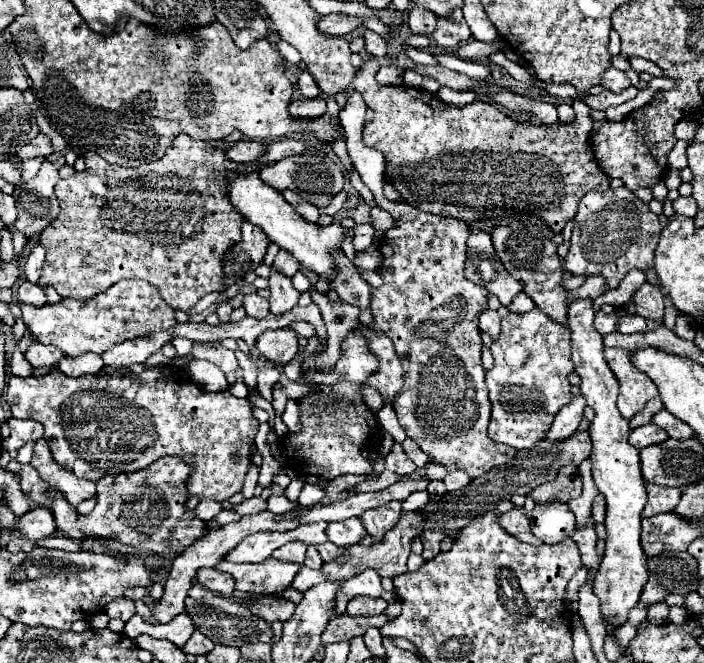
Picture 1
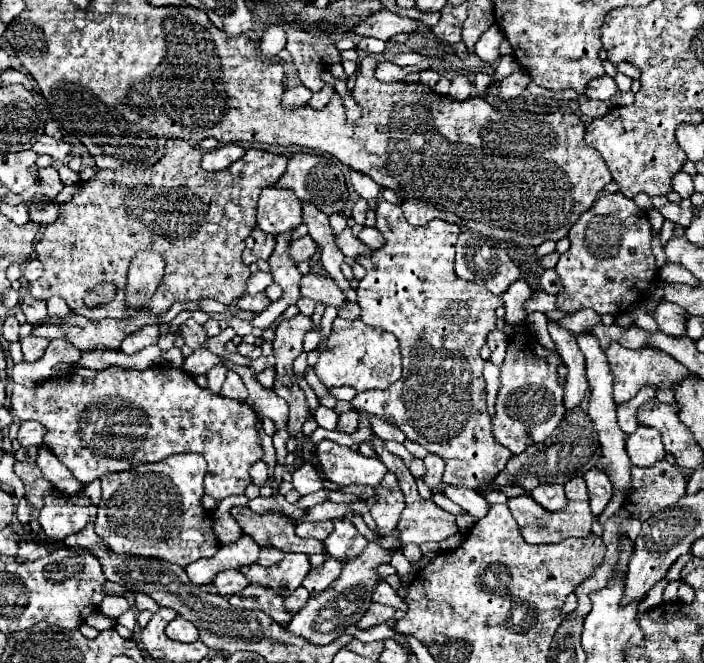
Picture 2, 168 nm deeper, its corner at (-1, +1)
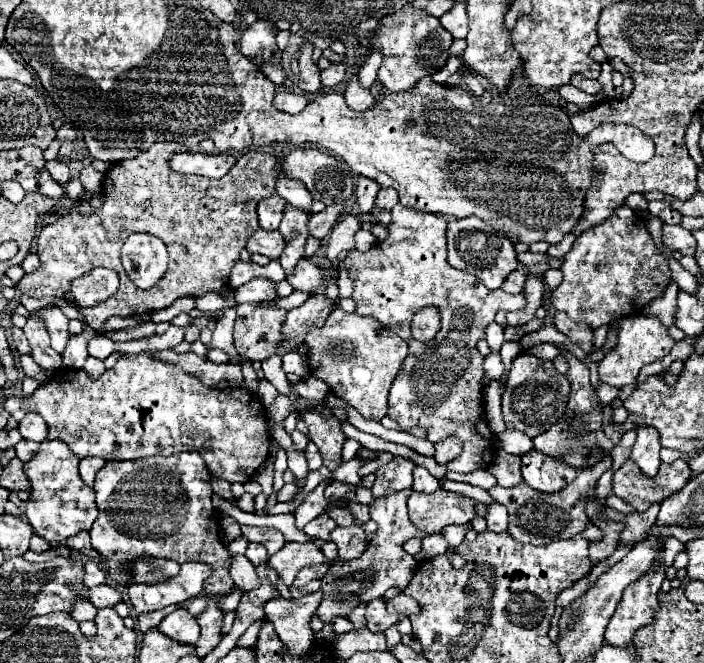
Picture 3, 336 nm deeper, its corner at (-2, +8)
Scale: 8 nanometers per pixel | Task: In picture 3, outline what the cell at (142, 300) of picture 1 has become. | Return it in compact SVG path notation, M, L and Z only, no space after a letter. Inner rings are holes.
M131 234L121 248L121 260L127 274L141 274L133 276L137 286L151 288L167 270L167 246L151 234Z

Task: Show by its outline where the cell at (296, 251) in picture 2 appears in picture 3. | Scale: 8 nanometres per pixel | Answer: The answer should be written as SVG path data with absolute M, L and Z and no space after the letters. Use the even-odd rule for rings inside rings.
M333 204L327 206L323 212L319 214L311 214L307 220L307 228L309 228L309 236L313 238L325 238L329 234L329 230L335 226L339 214L343 212L343 204Z

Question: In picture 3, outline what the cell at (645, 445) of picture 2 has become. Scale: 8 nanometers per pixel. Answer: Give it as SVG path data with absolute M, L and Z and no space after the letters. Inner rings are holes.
M639 426L637 440L631 448L631 460L645 472L647 476L655 476L659 470L659 432L653 426Z

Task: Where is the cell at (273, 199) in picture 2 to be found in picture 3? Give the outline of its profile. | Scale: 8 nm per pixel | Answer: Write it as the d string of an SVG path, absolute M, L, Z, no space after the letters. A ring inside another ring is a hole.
M273 194L269 198L263 198L257 204L257 214L259 214L259 226L265 230L277 230L283 218L283 210L287 206L287 200L279 194Z

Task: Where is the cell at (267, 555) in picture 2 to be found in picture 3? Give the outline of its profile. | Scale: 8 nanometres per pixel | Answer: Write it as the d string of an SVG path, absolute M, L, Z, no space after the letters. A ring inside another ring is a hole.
M249 544L249 548L247 548L245 556L247 556L255 566L265 564L265 562L267 562L267 558L269 558L269 554L267 554L267 550L265 550L265 546L263 546L263 544Z

